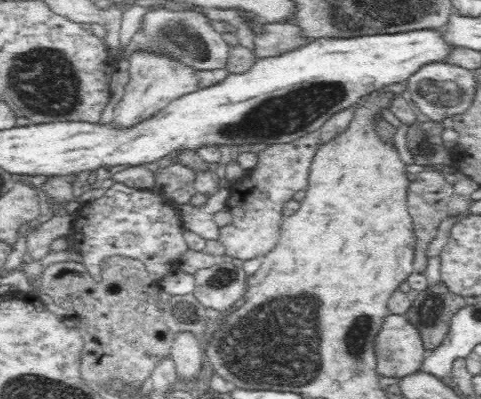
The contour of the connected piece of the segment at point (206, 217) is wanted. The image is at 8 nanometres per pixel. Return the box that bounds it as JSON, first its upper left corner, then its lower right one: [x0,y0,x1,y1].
[176,188,230,240]

